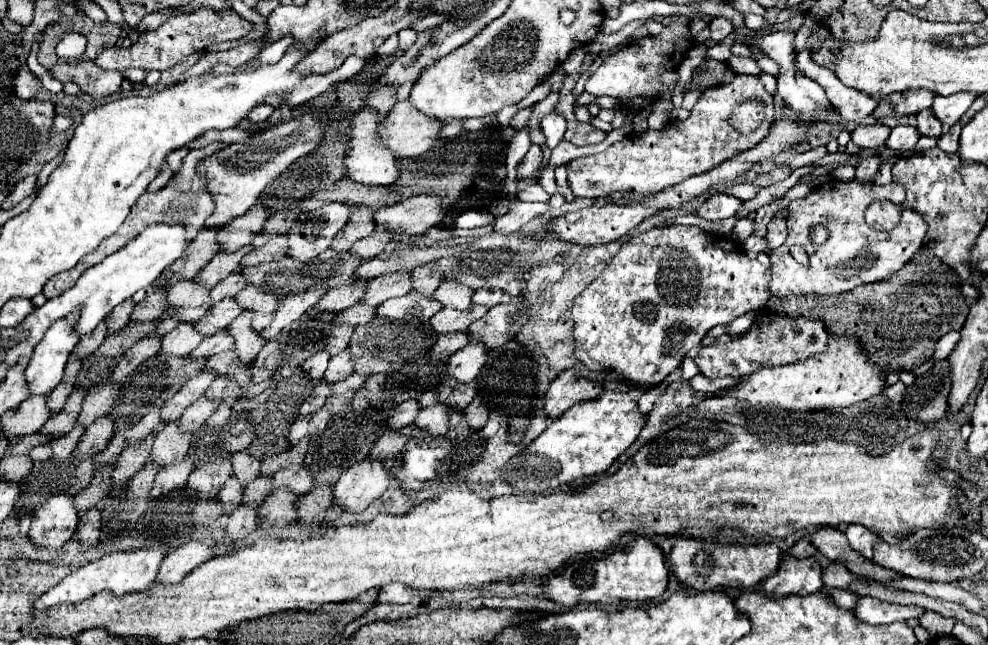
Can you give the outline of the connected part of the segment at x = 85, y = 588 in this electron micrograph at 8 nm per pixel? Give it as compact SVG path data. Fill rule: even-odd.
M142 548L142 550L132 550L132 552L112 552L106 554L102 558L98 558L96 562L90 562L82 568L78 568L76 572L70 572L62 582L58 582L52 590L48 590L46 594L38 596L32 606L36 610L48 610L56 604L80 604L82 600L106 590L114 596L124 596L130 592L142 592L150 586L150 582L156 578L158 566L166 556L166 548Z

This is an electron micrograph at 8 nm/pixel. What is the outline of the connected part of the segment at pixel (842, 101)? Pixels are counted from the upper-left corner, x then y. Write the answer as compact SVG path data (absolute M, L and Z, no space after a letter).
M808 39L804 50L797 54L796 63L798 68L804 72L806 76L810 76L812 80L820 82L822 88L826 88L826 94L830 98L830 102L834 104L834 108L840 112L840 116L848 122L860 122L866 116L870 116L874 112L874 108L878 106L878 100L856 92L852 88L846 88L836 76L834 72L822 66L816 66L814 62L810 62L810 49L814 48L814 44Z

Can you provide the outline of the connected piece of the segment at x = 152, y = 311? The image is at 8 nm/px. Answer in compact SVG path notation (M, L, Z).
M148 288L146 298L134 306L134 312L130 316L130 322L158 322L164 314L164 302L166 292L158 288Z

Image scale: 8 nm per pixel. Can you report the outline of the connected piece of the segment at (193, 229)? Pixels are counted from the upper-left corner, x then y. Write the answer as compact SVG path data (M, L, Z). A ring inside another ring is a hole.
M210 144L210 146L200 148L200 150L190 150L190 152L186 154L186 158L182 160L182 168L180 168L176 174L172 174L172 178L168 180L168 184L166 184L162 190L154 192L154 194L144 192L144 194L138 198L138 204L134 204L134 208L130 210L130 214L128 214L128 218L124 220L124 224L118 228L118 232L114 232L110 238L106 238L94 252L90 252L88 256L84 256L70 272L60 272L60 274L54 276L50 282L46 282L46 288L42 290L44 296L46 296L46 298L56 298L58 294L62 294L62 292L66 292L68 288L72 288L84 270L88 270L90 266L102 262L108 254L114 254L116 250L124 248L130 240L134 240L134 236L140 236L140 232L146 230L150 224L186 224L188 236L190 236L190 240L192 240L192 238L204 228L206 218L208 218L208 216L212 214L212 210L214 210L214 200L212 200L212 196L206 192L206 188L204 188L204 184L202 184L202 180L200 180L200 176L198 176L198 172L196 172L196 166L198 166L198 162L200 162L202 158L214 154L214 152L220 150L222 146L224 146L224 144Z

